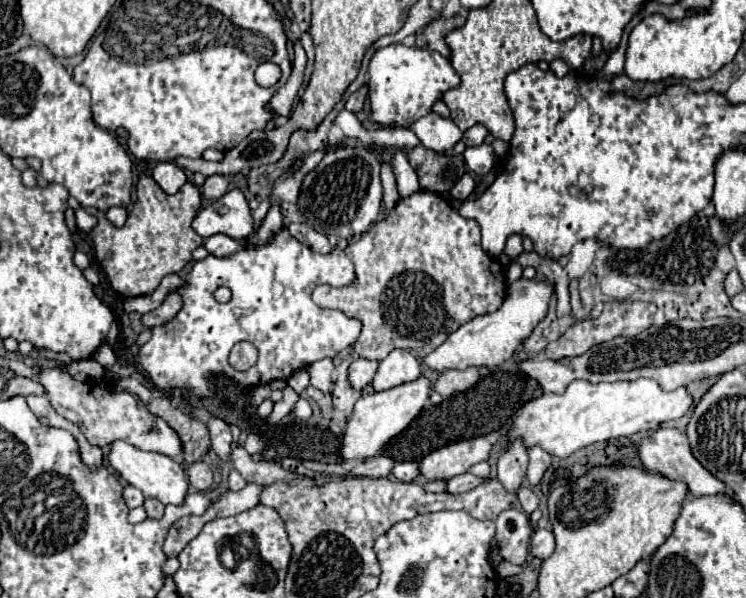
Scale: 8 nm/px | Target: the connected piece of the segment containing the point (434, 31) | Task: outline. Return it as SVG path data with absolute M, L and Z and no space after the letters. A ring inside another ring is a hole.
M454 15L452 19L442 19L442 17L438 17L438 19L434 19L434 21L422 31L422 35L416 35L416 45L418 45L418 47L432 49L432 51L438 51L438 53L444 55L444 57L450 57L450 47L446 45L444 37L446 37L450 31L462 27L464 23L466 23L466 17L462 17L462 15Z

